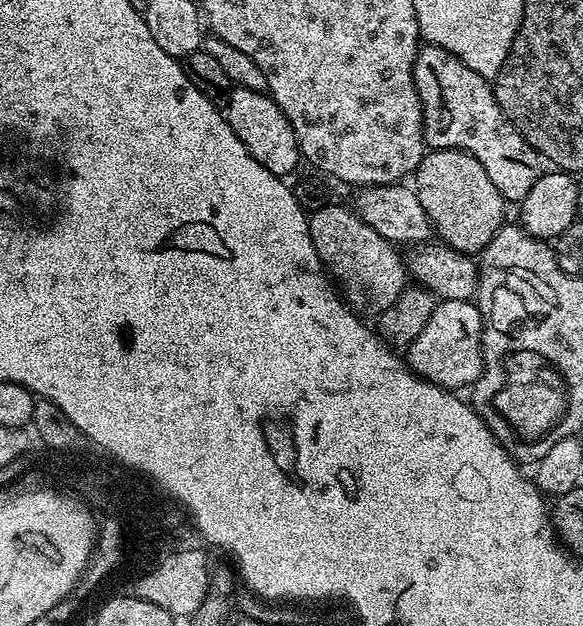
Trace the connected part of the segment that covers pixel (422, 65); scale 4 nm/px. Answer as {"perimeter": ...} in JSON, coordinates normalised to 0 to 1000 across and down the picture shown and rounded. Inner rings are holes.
{"perimeter":[[[724,73],[708,105],[712,142],[726,174],[729,227],[738,236],[758,241],[799,241],[842,283],[849,302],[875,326],[892,326],[911,308],[911,296],[931,276],[923,236],[914,235],[877,200],[873,188],[856,174],[846,134],[815,110],[801,110],[787,91],[767,85],[758,75]]]}

